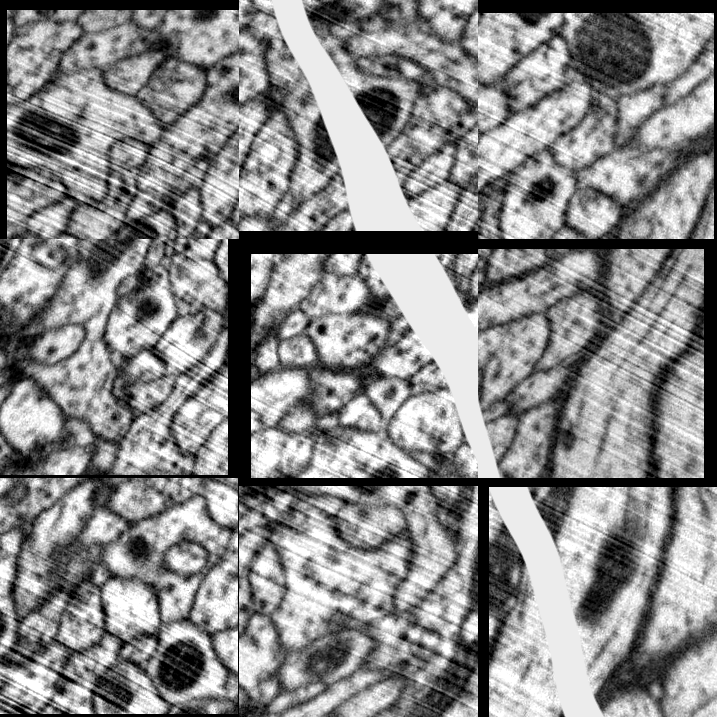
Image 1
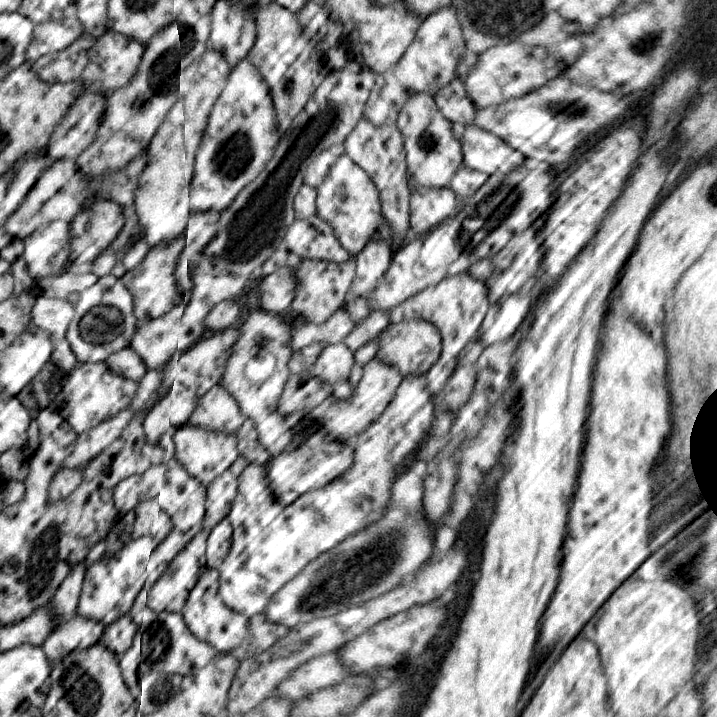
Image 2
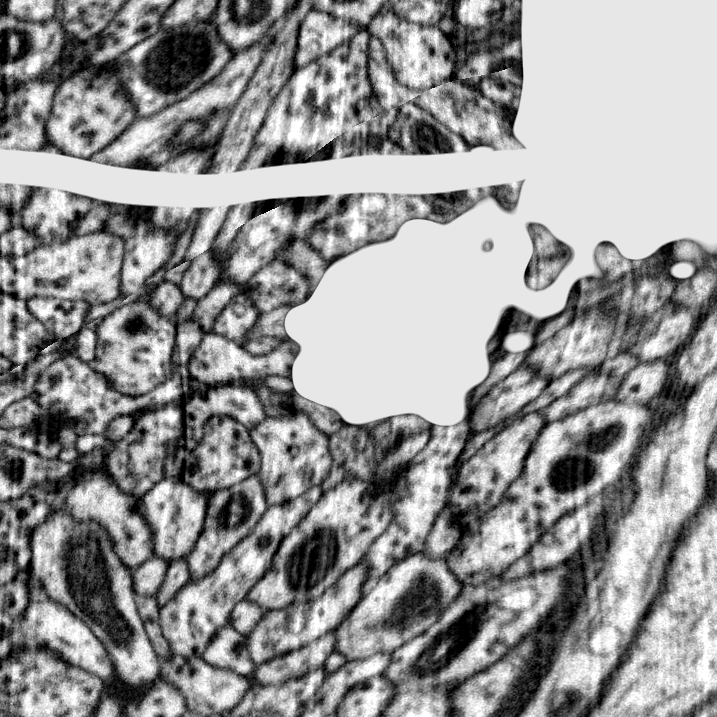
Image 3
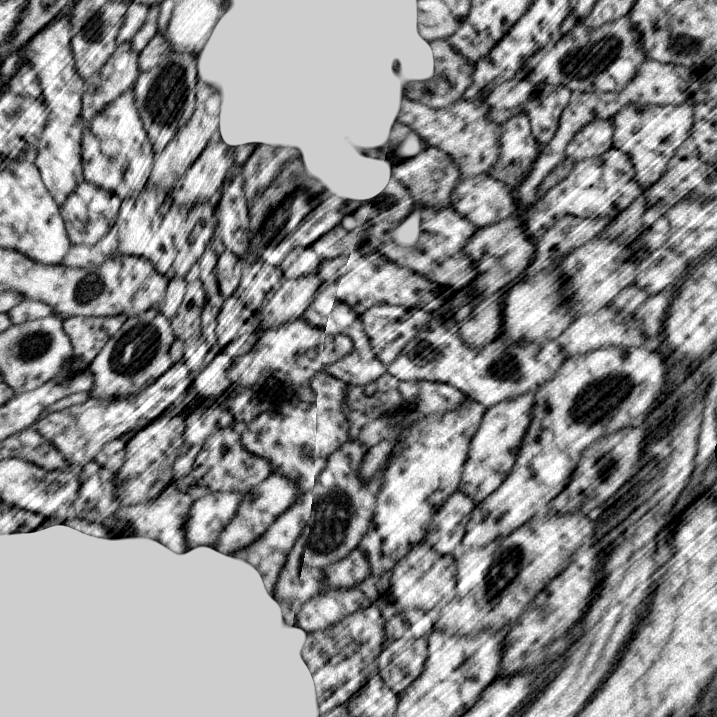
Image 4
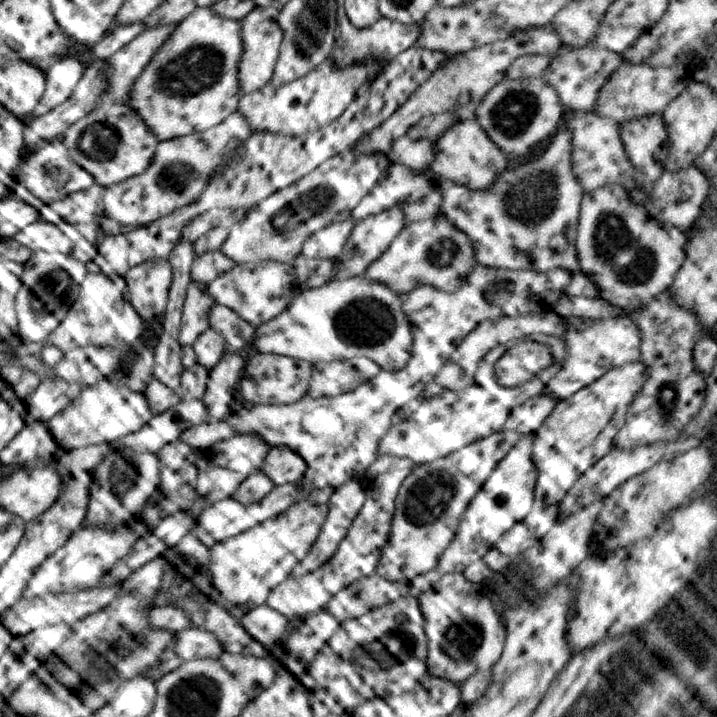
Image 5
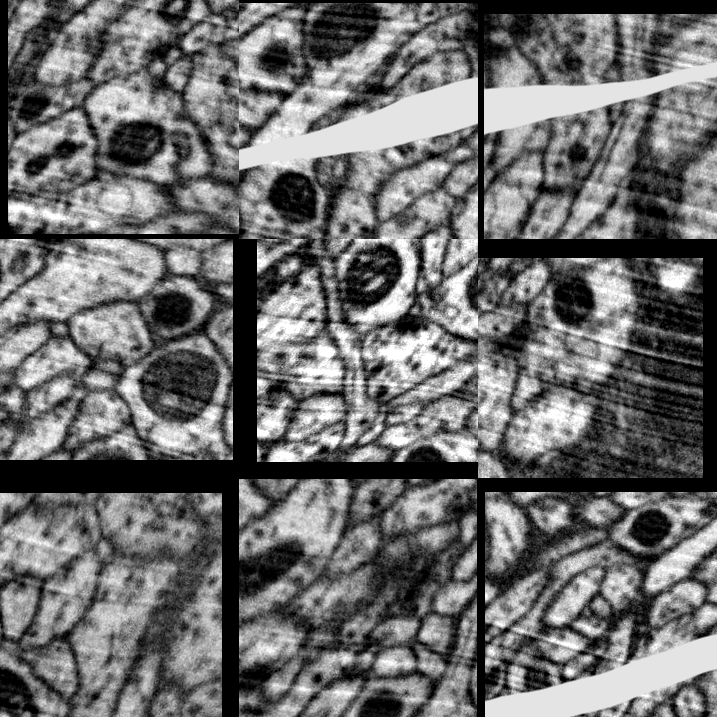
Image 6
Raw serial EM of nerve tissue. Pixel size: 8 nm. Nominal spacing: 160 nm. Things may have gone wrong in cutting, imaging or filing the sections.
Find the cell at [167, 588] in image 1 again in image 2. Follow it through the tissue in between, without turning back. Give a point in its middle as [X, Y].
[169, 487]

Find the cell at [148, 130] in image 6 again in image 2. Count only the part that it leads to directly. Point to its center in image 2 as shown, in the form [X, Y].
[324, 671]

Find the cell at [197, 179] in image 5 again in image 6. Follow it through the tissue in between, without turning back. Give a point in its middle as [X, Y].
[315, 415]

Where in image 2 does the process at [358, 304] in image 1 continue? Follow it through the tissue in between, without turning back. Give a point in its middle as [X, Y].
[316, 239]

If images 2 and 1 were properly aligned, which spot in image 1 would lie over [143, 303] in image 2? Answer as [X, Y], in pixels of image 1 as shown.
[181, 294]

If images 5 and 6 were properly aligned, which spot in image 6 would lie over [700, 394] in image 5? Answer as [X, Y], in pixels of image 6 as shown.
[609, 158]

